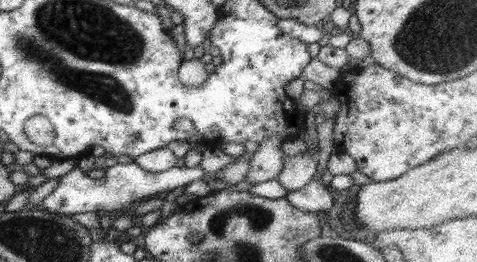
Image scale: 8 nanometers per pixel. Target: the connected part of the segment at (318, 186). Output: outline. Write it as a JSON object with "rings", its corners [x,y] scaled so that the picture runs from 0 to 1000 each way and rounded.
{"rings":[[[671,679],[652,687],[631,721],[600,737],[600,760],[618,798],[658,813],[688,802],[696,782],[696,733],[671,698]]]}

